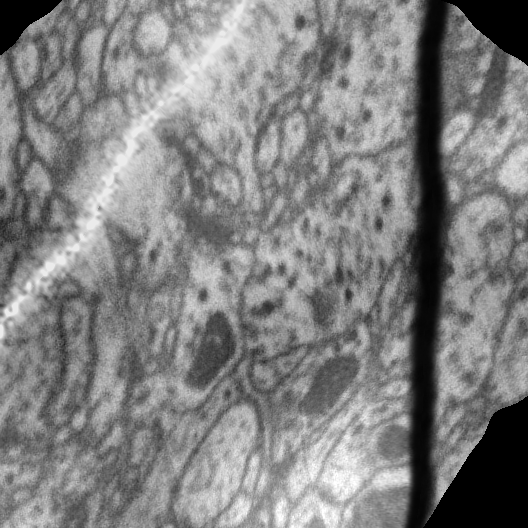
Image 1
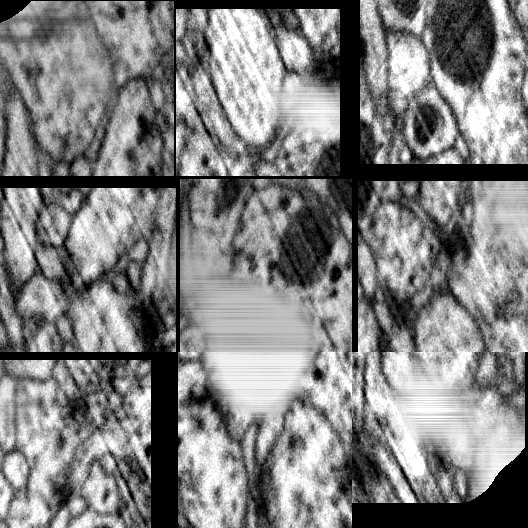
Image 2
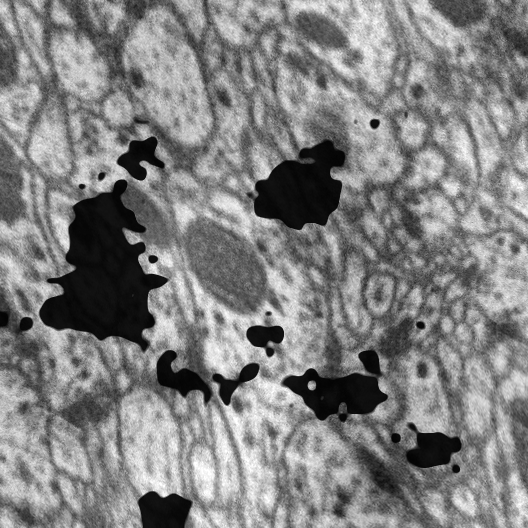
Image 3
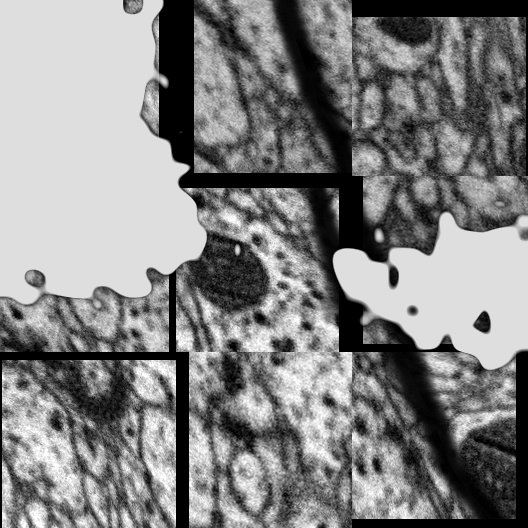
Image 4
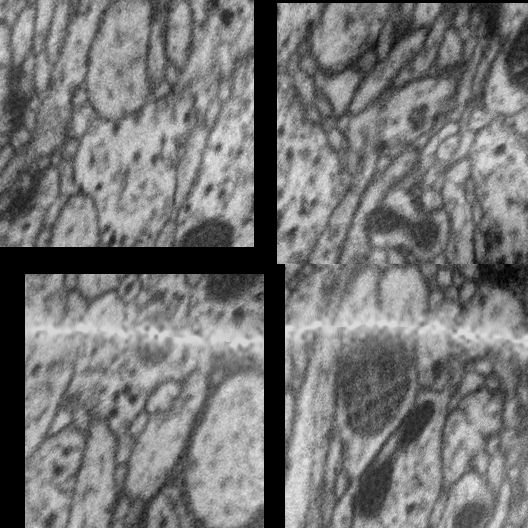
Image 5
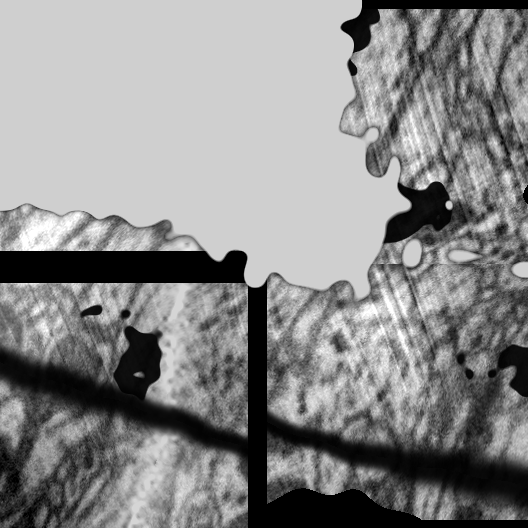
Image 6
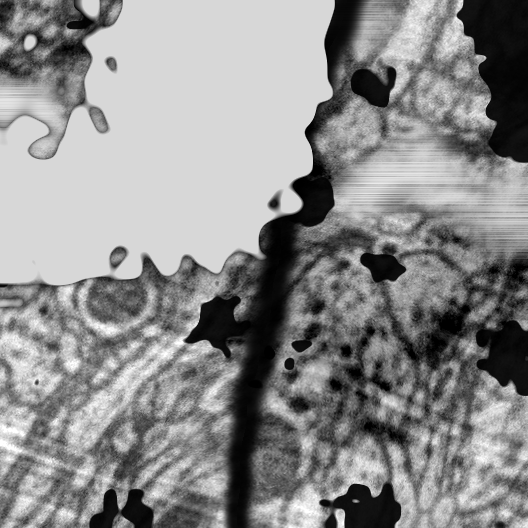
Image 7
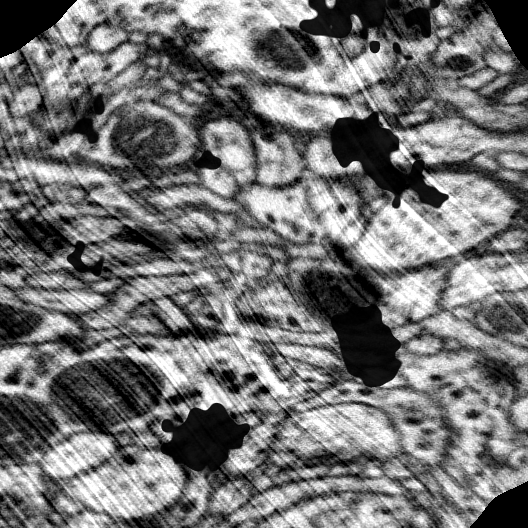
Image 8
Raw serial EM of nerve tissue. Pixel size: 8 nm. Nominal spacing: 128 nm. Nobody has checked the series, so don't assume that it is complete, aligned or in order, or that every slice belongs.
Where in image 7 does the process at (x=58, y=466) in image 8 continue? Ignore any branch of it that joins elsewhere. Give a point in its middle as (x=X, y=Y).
(x=306, y=513)

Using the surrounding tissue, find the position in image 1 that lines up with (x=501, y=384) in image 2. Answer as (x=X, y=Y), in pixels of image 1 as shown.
(x=482, y=200)

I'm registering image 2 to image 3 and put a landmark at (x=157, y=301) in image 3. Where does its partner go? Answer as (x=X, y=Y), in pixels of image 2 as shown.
(x=388, y=243)

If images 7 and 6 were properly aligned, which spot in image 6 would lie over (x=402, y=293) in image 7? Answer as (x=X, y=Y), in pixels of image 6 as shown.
(x=424, y=302)

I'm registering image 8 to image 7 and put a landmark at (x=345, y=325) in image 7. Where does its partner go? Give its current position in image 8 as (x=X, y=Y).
(x=264, y=403)

